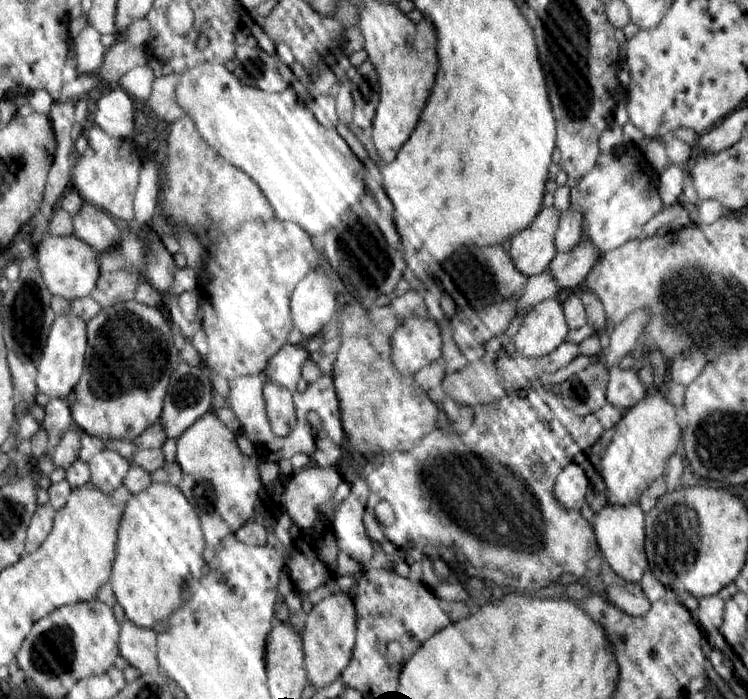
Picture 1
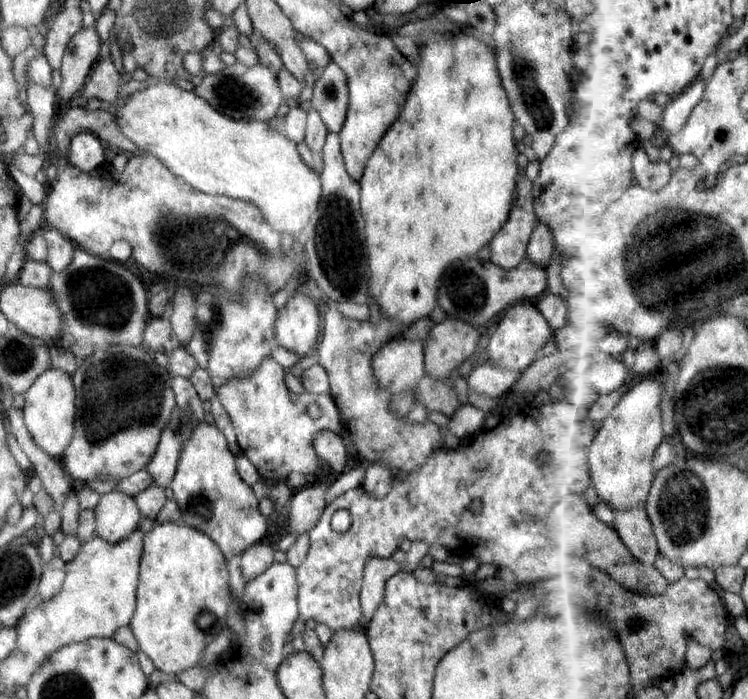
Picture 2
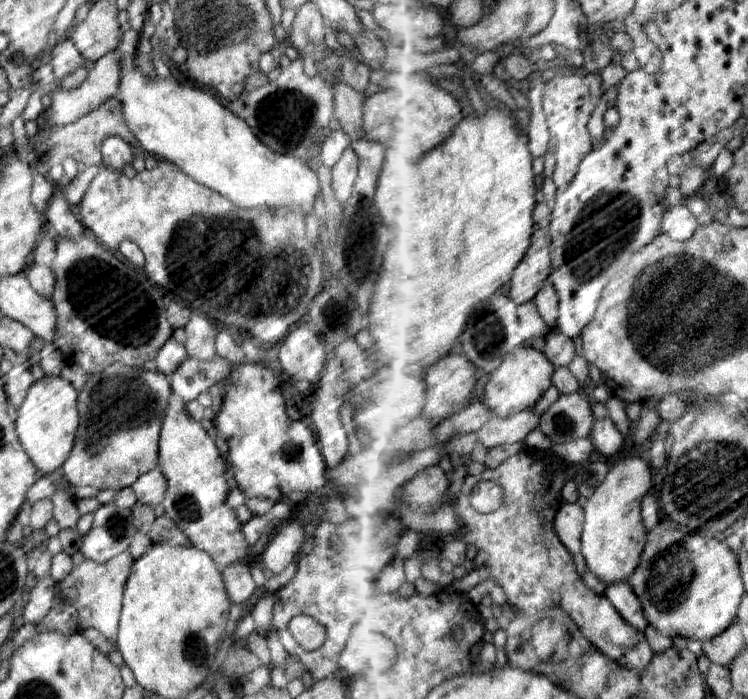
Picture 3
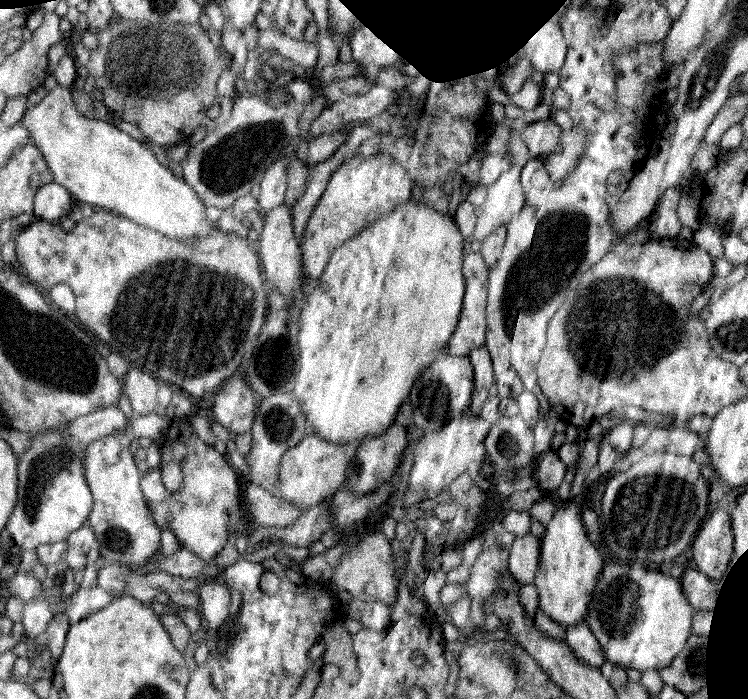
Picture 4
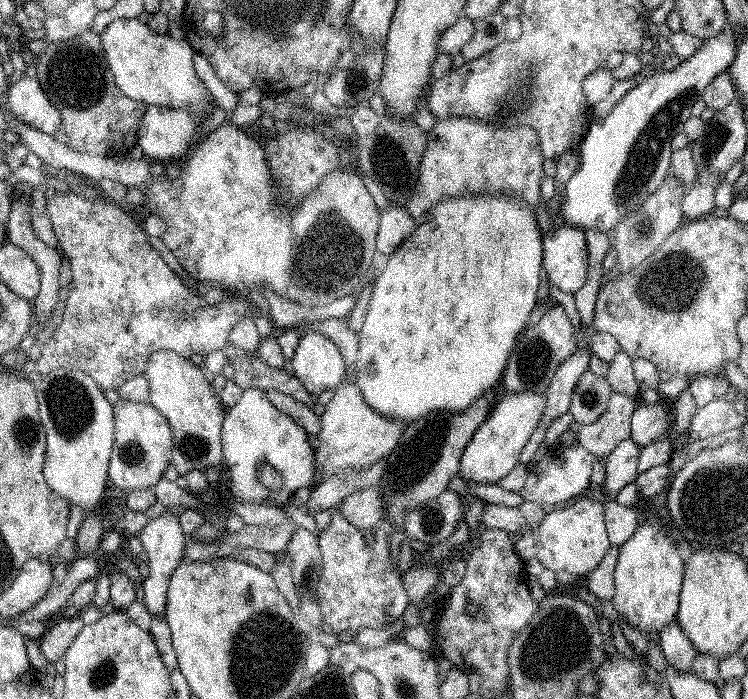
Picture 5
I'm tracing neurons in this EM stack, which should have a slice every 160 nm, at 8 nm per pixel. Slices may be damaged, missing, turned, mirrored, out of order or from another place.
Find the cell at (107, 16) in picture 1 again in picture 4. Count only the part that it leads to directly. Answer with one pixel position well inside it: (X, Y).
(23, 72)

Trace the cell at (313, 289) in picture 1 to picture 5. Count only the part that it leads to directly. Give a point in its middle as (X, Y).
(318, 365)

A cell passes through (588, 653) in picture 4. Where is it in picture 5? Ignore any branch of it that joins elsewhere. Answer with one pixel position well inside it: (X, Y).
(679, 650)

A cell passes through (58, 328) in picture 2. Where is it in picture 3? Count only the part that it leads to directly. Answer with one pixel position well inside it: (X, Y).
(18, 299)

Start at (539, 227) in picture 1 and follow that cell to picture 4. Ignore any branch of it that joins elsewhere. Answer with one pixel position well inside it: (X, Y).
(471, 334)

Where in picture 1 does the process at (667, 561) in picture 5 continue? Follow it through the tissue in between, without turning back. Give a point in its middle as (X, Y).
(647, 436)

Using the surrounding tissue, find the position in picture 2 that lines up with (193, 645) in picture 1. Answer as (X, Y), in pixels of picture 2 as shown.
(213, 670)

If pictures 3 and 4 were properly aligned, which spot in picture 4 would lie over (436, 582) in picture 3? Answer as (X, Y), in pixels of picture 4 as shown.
(376, 634)

